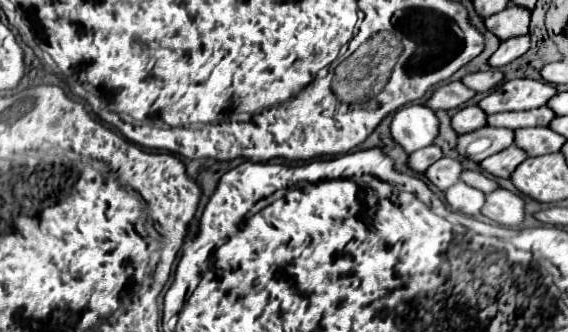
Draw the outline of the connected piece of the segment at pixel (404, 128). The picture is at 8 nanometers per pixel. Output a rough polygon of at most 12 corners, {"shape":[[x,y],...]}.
{"shape":[[408,104],[394,114],[390,134],[408,154],[434,142],[438,118]]}

